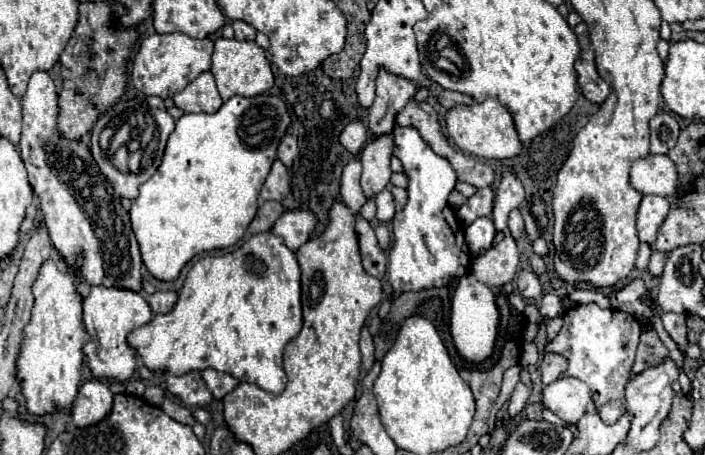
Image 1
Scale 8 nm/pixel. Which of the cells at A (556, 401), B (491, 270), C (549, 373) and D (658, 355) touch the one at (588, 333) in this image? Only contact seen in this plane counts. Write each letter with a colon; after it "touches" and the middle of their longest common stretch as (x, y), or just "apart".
A: touches (581, 381)
B: apart
C: touches (563, 357)
D: touches (635, 353)

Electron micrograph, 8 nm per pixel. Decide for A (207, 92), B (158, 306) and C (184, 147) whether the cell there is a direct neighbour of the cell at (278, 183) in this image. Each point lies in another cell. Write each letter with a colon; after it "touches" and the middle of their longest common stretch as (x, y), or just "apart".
A: apart
B: apart
C: touches (265, 178)

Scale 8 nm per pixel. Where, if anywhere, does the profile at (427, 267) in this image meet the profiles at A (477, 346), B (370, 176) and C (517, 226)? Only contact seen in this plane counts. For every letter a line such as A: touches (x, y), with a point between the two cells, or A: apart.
A: touches (461, 276)
B: touches (392, 145)
C: apart

